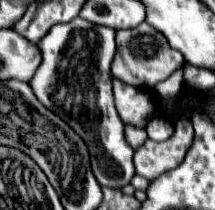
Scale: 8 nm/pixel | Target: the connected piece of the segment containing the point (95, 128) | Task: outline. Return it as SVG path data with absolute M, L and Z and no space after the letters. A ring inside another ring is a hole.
M77 17L71 23L55 25L39 41L39 49L43 53L43 63L31 81L37 99L83 137L91 151L91 169L101 187L121 189L129 185L135 175L133 149L125 143L123 121L115 111L111 95L115 31Z

